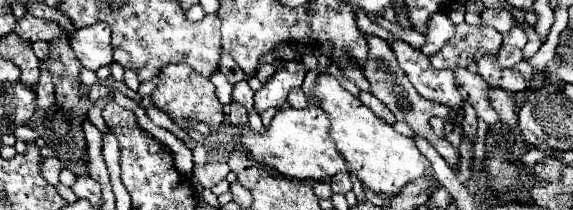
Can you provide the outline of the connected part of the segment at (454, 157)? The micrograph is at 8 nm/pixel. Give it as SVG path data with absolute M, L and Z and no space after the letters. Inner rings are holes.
M366 35L366 41L368 41L368 47L370 47L370 53L368 53L368 59L366 59L366 65L364 65L364 75L366 75L366 79L368 79L370 85L372 85L372 95L376 95L376 97L396 115L398 121L408 123L408 125L412 127L412 131L416 131L416 133L420 133L422 137L426 137L426 139L432 143L432 147L446 159L446 163L448 163L450 167L456 167L456 165L460 163L458 147L454 147L454 145L452 145L450 141L446 141L446 139L436 137L436 133L432 131L432 127L430 127L429 123L431 117L438 116L438 111L449 111L449 117L451 117L450 108L442 104L434 103L434 101L426 101L424 97L418 97L418 93L416 93L416 89L410 85L406 73L402 73L398 61L396 61L396 57L394 57L394 51L390 49L390 45L388 45L384 39Z

